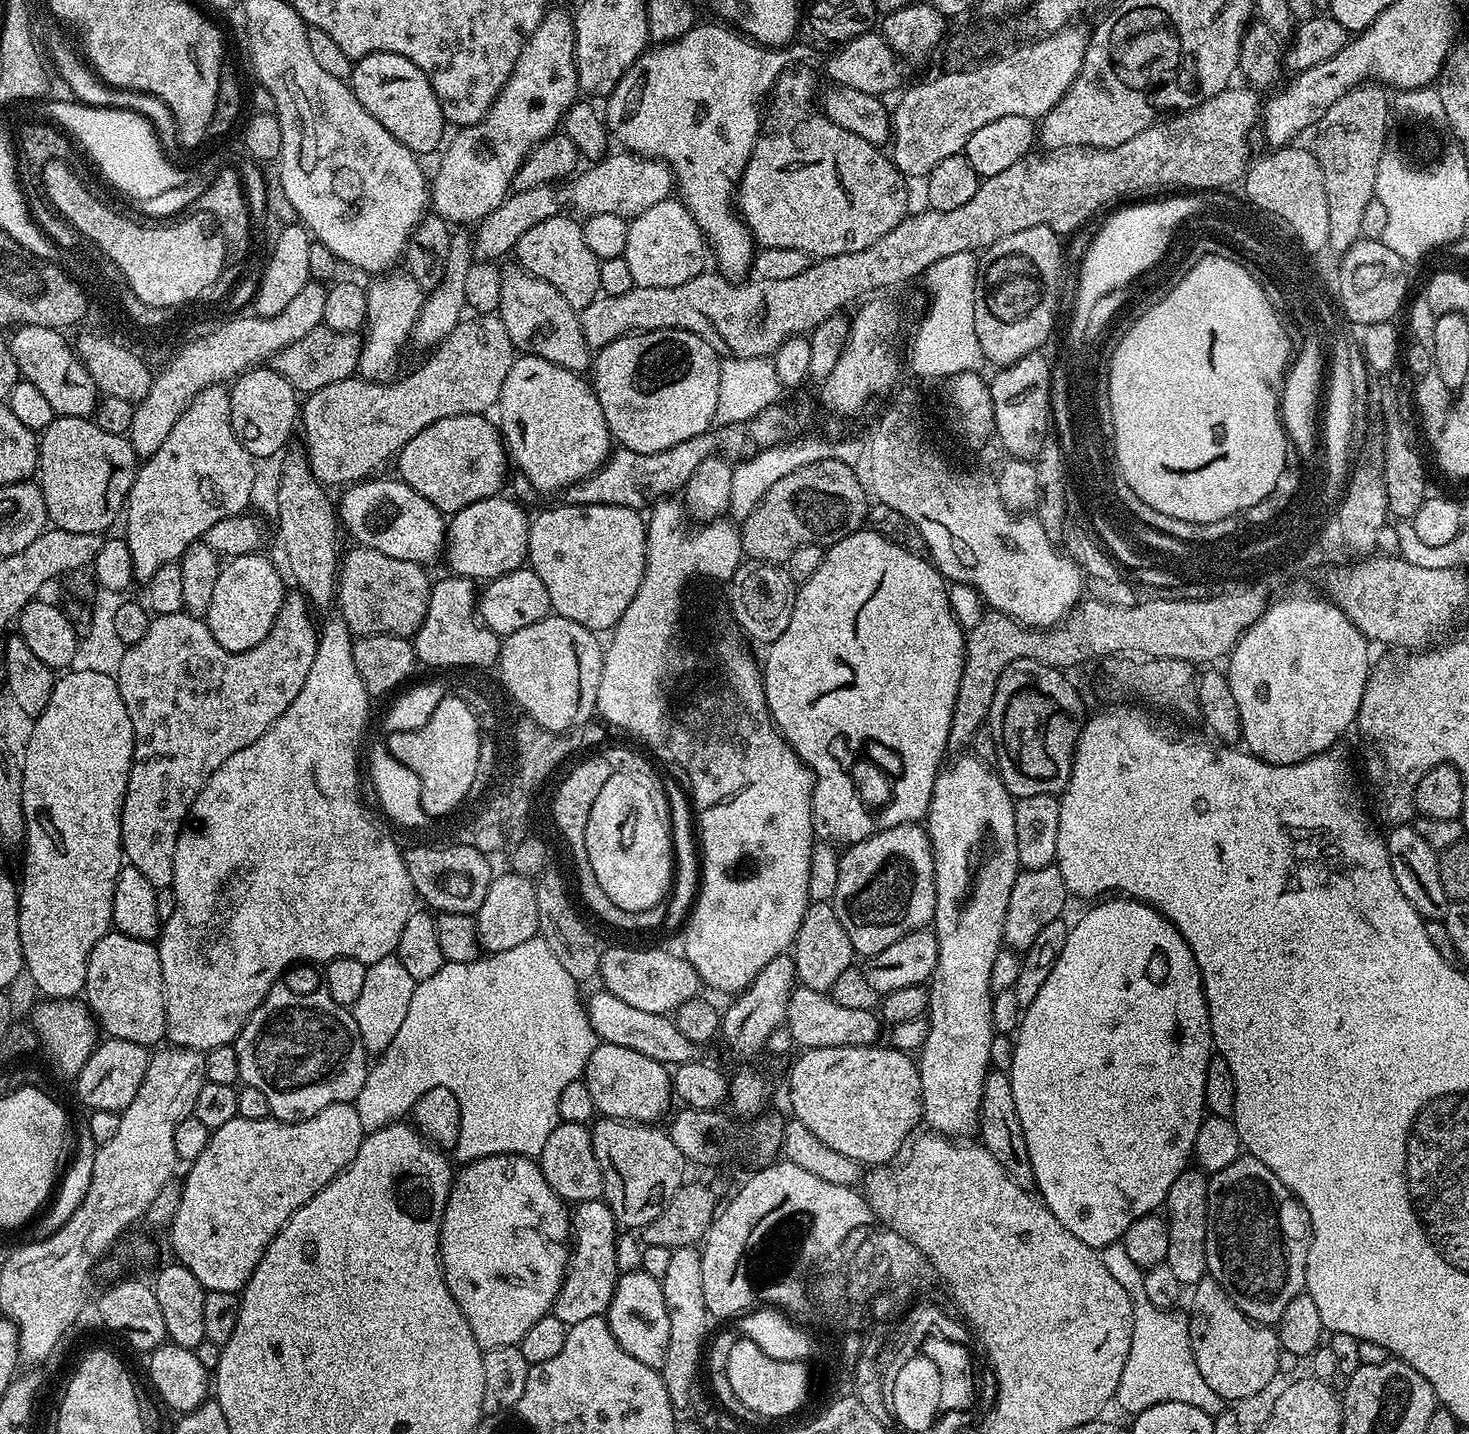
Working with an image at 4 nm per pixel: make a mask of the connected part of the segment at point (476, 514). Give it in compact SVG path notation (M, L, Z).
M497 494L458 510L447 521L446 560L448 556L447 571L451 575L487 582L513 572L527 561L530 516L519 508L521 505L515 499L512 500Z

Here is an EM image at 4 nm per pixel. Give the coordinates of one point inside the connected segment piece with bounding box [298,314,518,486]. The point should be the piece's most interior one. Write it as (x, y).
(351, 427)

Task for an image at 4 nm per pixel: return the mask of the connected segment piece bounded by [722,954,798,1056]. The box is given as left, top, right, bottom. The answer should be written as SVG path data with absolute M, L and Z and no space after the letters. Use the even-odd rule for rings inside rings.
M791 955L770 958L766 966L750 982L728 1009L722 1012L722 1038L736 1052L744 1056L756 1056L765 1051L770 1034L781 1027L788 1019L788 1003L792 997L792 989L797 987L796 967Z

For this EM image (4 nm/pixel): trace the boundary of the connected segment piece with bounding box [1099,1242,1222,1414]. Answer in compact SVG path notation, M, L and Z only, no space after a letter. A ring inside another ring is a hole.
M1123 1243L1108 1244L1099 1249L1099 1253L1106 1270L1110 1270L1126 1294L1130 1294L1134 1314L1130 1354L1116 1387L1115 1397L1122 1404L1122 1410L1135 1414L1162 1402L1186 1402L1209 1414L1221 1411L1220 1396L1214 1394L1214 1390L1206 1386L1206 1378L1198 1374L1198 1362L1194 1362L1194 1354L1190 1350L1187 1315L1180 1310L1165 1310L1152 1305L1150 1298L1146 1298L1144 1272L1134 1266Z

